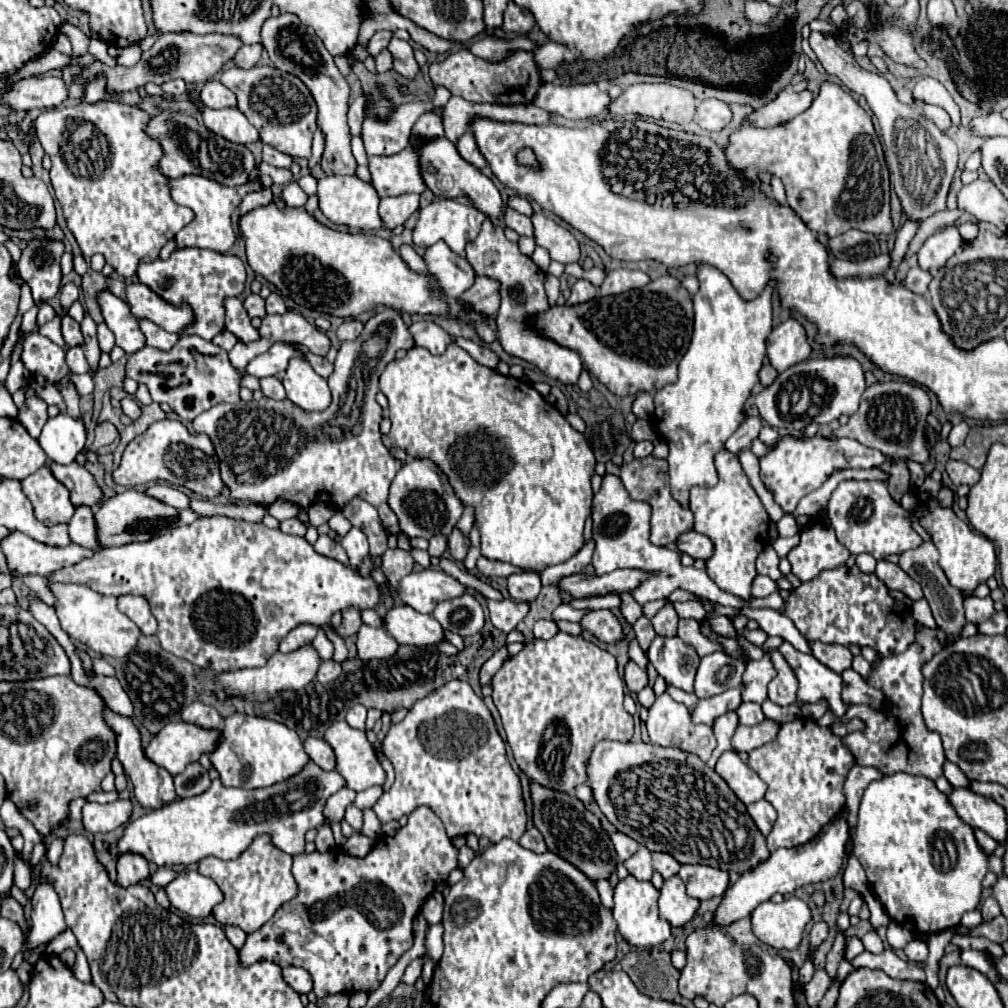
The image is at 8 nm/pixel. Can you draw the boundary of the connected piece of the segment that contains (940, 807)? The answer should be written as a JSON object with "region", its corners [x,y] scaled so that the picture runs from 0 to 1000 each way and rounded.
{"region":[[[896,766],[868,774],[858,784],[844,847],[854,855],[864,883],[872,889],[884,913],[906,927],[928,927],[949,919],[955,905],[969,901],[975,883],[973,873],[981,865],[981,847],[971,839],[965,821],[947,810],[939,790],[928,782],[926,774]]]}

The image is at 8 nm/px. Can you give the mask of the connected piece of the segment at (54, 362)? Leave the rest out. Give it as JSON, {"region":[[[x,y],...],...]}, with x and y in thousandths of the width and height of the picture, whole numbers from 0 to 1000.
{"region":[[[37,329],[25,335],[21,359],[33,373],[39,371],[51,381],[68,371],[68,365],[64,361],[64,347],[61,347],[57,341]]]}

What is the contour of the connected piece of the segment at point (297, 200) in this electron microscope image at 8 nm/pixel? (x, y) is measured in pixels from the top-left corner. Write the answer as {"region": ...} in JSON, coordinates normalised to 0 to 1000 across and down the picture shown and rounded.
{"region":[[[293,179],[287,181],[287,183],[279,188],[277,196],[279,196],[285,204],[303,204],[303,200],[305,200],[305,192],[299,188],[299,185],[297,185]]]}

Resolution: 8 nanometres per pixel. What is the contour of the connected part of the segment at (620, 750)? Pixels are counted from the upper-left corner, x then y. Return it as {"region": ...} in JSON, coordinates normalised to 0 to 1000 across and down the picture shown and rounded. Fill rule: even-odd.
{"region":[[[598,734],[590,740],[584,754],[586,782],[590,796],[604,815],[630,835],[638,837],[646,845],[662,845],[674,857],[699,857],[713,863],[727,863],[737,867],[751,861],[765,849],[759,829],[749,819],[739,798],[729,790],[721,776],[695,756],[689,748],[680,748],[672,742],[658,742],[640,736],[604,736]]]}

